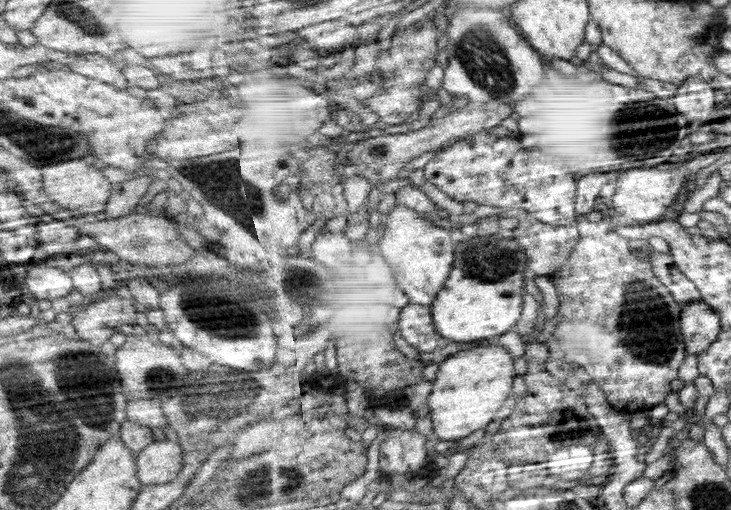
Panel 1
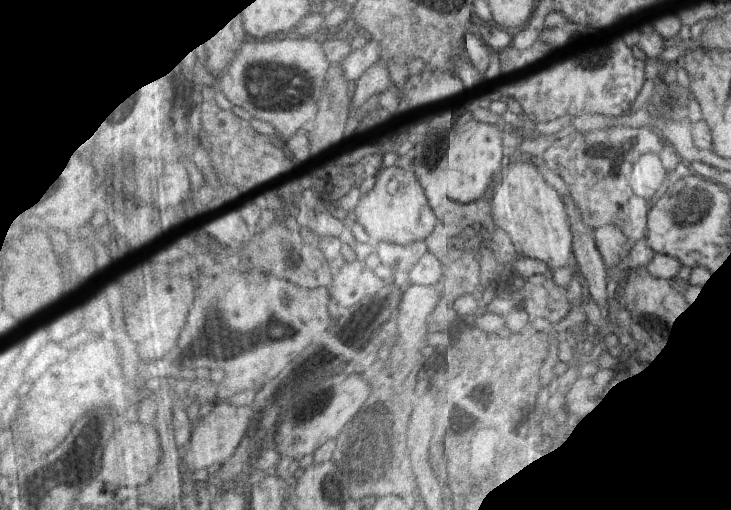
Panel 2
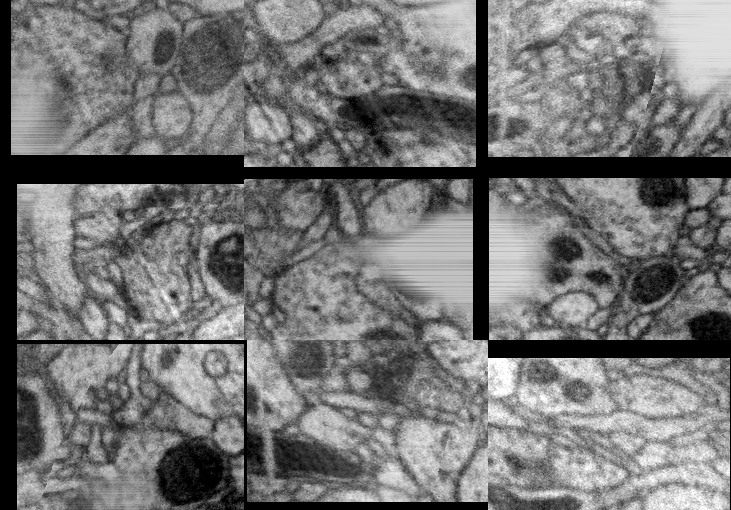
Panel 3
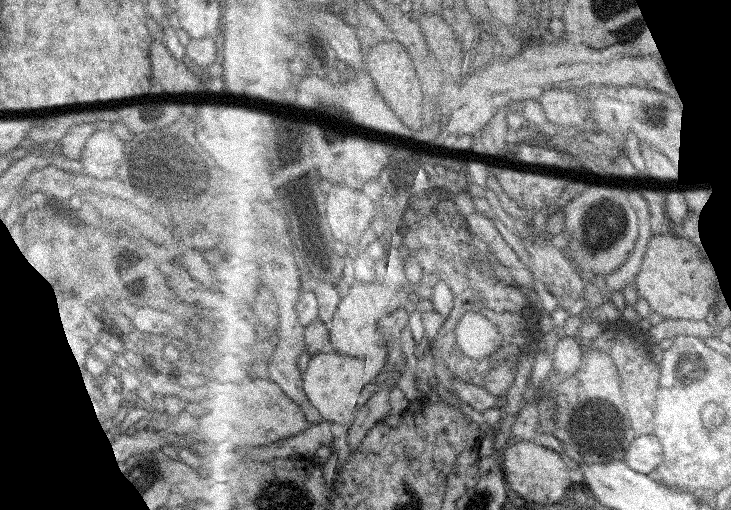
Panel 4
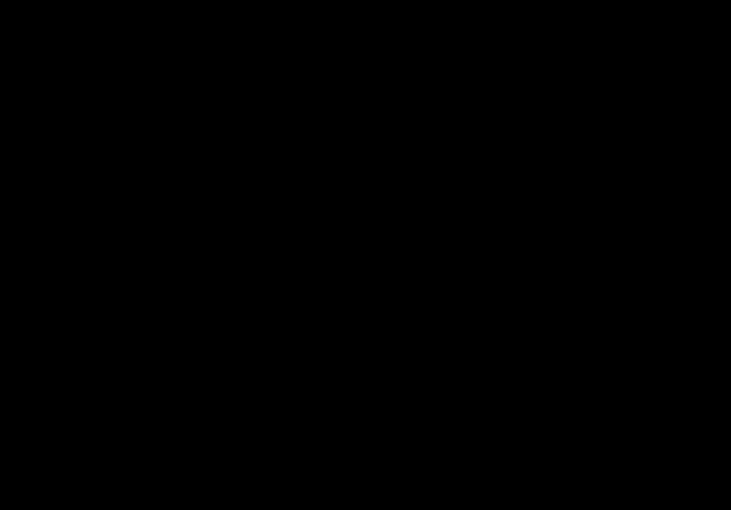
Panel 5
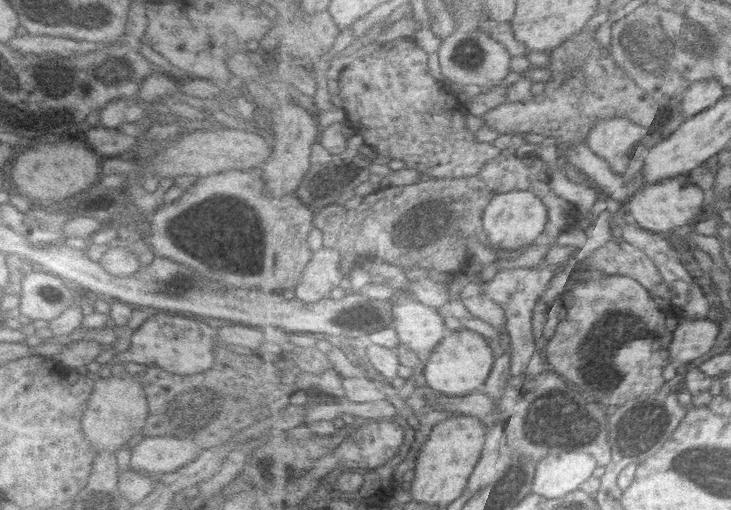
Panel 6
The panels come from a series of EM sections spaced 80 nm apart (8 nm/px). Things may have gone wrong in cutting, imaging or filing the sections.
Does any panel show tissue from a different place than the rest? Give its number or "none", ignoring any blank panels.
none

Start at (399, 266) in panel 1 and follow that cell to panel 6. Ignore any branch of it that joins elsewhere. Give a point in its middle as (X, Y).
(421, 329)

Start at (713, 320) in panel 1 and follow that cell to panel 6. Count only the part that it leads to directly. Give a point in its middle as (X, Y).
(693, 339)

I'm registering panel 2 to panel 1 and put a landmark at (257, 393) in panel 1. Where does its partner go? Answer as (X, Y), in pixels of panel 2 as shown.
(385, 405)

